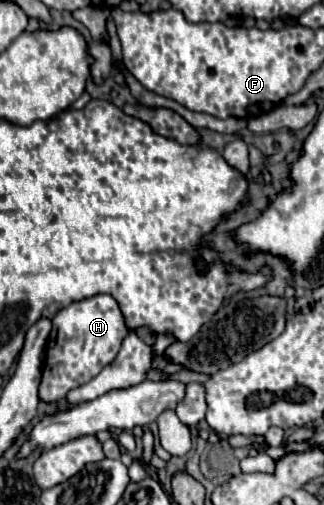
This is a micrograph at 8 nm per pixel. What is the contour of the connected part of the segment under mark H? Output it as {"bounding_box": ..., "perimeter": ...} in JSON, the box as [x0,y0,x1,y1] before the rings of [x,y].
{"bounding_box":[39,294,131,404],"perimeter":[[[97,294],[79,302],[71,302],[53,318],[53,332],[47,342],[43,376],[39,384],[39,398],[47,404],[61,402],[75,386],[87,384],[95,374],[115,360],[123,338],[131,330],[125,324],[123,312],[111,294]]]}

